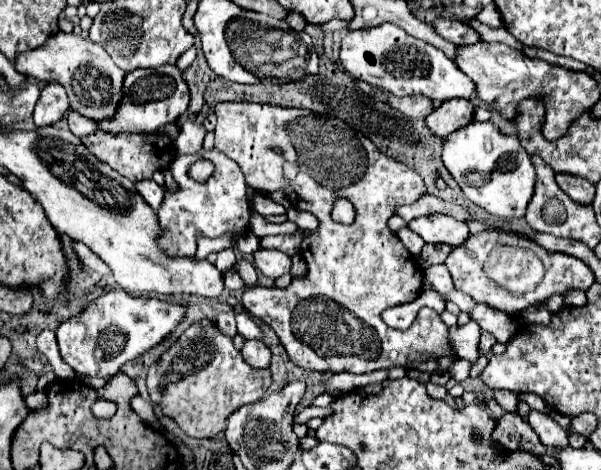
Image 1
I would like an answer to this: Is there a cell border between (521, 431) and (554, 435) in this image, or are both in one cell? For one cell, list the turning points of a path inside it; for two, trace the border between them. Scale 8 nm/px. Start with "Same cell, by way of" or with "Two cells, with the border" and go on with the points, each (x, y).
Two cells, with the border (527, 418), (530, 426), (532, 426), (538, 438), (540, 438), (540, 442), (547, 446), (548, 450)

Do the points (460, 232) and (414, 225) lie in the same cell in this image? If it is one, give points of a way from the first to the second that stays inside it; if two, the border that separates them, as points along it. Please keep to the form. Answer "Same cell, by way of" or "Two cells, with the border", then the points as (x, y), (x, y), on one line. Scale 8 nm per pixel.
Same cell, by way of (438, 226)

